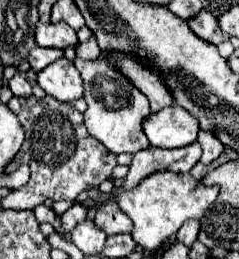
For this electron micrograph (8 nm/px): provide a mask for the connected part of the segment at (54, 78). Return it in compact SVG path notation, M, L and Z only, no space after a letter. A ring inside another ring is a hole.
M66 57L54 61L38 73L38 85L46 91L46 95L58 101L74 101L82 97L82 77L72 61Z

